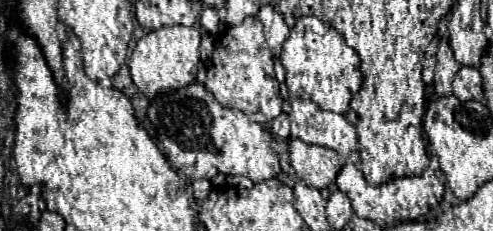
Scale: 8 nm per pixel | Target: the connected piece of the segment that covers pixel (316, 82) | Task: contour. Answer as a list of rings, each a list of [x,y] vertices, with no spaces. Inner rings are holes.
[[[300,17],[290,31],[290,37],[282,45],[280,63],[286,69],[286,85],[290,97],[310,99],[326,111],[346,113],[352,97],[362,87],[360,57],[346,45],[344,37],[318,17]]]

